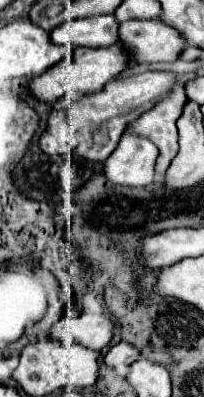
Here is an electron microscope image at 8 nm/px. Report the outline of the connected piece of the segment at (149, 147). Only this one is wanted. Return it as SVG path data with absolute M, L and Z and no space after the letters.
M126 131L114 153L106 159L104 171L108 181L116 185L144 187L154 181L156 157L158 147L150 139Z

